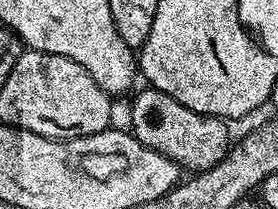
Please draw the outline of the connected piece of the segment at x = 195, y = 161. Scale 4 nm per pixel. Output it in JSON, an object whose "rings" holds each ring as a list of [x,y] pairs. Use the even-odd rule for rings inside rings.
{"rings":[[[144,88],[132,102],[131,133],[142,144],[154,148],[154,152],[162,152],[162,156],[174,160],[188,172],[214,168],[214,164],[227,156],[230,149],[228,126],[225,119],[194,112],[186,108],[186,104],[178,104],[174,96],[166,96],[166,92],[161,90]]]}

